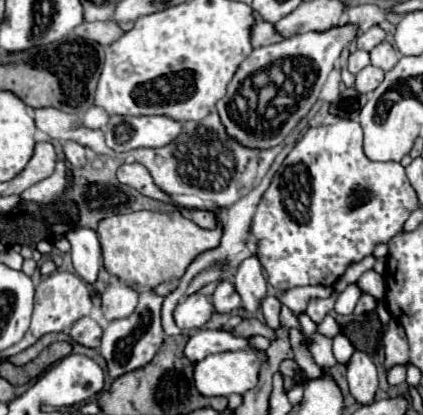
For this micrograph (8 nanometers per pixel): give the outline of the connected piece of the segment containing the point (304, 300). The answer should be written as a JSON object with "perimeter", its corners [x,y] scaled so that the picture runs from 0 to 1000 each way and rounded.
{"perimeter":[[[702,689],[702,694],[674,699],[669,713],[664,713],[664,728],[683,747],[712,757],[712,752],[721,752],[721,737],[730,733],[730,723],[773,718],[783,708],[783,699],[787,694],[773,694],[773,689]]]}

